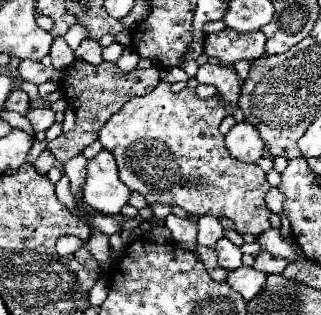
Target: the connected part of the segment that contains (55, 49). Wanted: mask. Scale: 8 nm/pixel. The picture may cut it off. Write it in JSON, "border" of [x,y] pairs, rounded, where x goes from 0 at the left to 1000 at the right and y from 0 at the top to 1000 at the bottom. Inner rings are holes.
{"border":[[[168,117],[156,149],[156,181],[162,181],[168,219],[206,219],[231,187],[231,162],[212,149],[199,117]]]}

